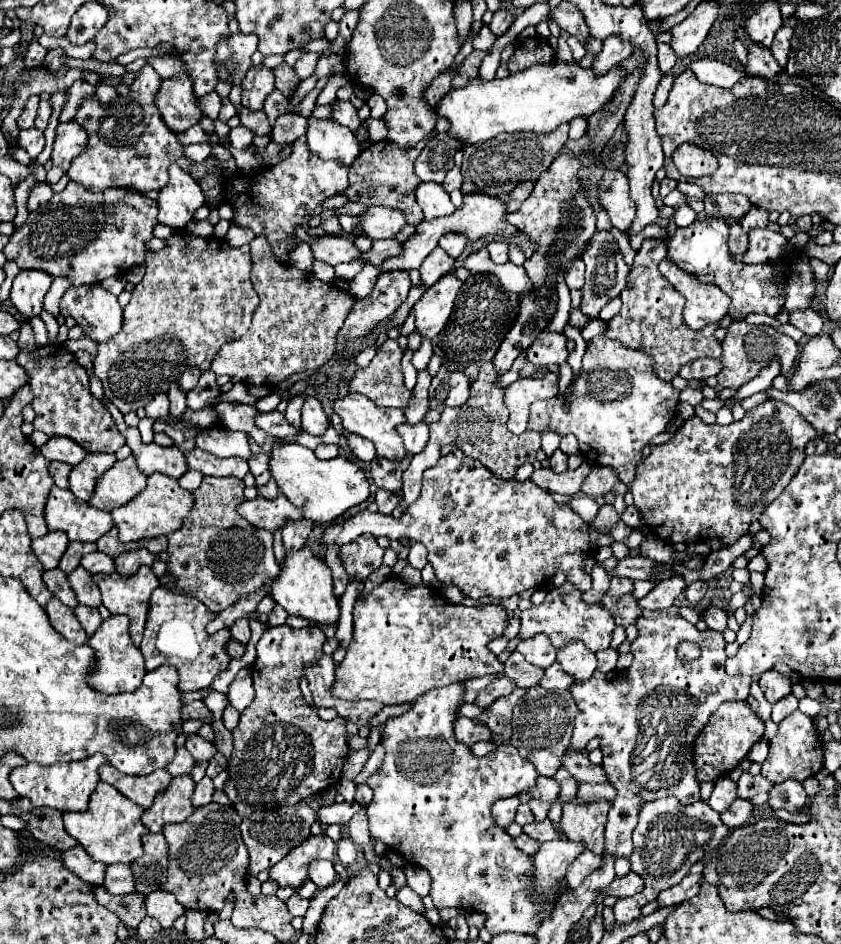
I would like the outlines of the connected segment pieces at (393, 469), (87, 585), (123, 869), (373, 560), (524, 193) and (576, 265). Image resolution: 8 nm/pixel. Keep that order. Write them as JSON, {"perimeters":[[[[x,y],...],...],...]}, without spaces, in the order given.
{"perimeters":[[[[410,453],[406,455],[406,463],[390,463],[388,459],[376,459],[372,465],[372,479],[376,487],[390,487],[398,491],[402,487],[402,473],[410,463]]],[[[76,567],[70,575],[68,575],[68,581],[78,597],[78,601],[82,605],[88,605],[88,607],[100,607],[102,605],[102,599],[100,599],[100,589],[98,585],[92,581],[92,575],[84,569],[84,567]]],[[[108,865],[106,869],[106,891],[114,895],[124,895],[124,893],[134,893],[136,891],[136,881],[130,865]]],[[[362,535],[356,541],[342,547],[338,559],[342,561],[350,579],[366,581],[368,575],[382,565],[382,555],[384,549],[376,543],[376,537]]],[[[524,181],[524,183],[518,183],[518,187],[514,191],[510,191],[510,201],[508,201],[508,211],[516,211],[520,209],[520,205],[530,197],[534,189],[534,181]]],[[[581,258],[572,263],[564,275],[565,282],[570,290],[581,289],[585,283],[585,264]]]]}

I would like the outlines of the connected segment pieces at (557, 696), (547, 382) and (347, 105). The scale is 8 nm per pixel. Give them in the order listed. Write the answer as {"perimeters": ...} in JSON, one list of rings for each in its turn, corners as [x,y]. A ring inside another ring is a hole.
{"perimeters":[[[[534,685],[528,689],[526,699],[522,699],[522,703],[514,709],[510,743],[520,749],[520,755],[526,761],[530,761],[540,775],[554,777],[558,767],[562,765],[562,757],[570,747],[574,717],[576,717],[576,703],[568,689],[548,691],[540,685]]],[[[548,373],[542,379],[518,379],[506,389],[506,407],[510,411],[508,429],[514,435],[520,435],[528,427],[528,407],[538,399],[552,399],[558,393],[558,377]]],[[[334,99],[332,101],[332,121],[348,127],[352,133],[356,133],[362,125],[362,121],[358,119],[358,111],[350,101],[342,101],[342,99]]]]}

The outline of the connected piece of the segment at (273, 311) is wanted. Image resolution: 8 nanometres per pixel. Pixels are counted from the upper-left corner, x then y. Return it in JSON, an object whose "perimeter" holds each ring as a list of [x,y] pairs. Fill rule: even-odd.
{"perimeter":[[[262,235],[254,237],[250,251],[250,279],[260,297],[260,305],[254,311],[246,335],[226,343],[218,351],[212,361],[212,371],[216,375],[240,377],[246,385],[278,385],[294,373],[318,371],[334,355],[336,335],[354,309],[354,295],[332,283],[322,283],[312,273],[274,263],[270,245]]]}

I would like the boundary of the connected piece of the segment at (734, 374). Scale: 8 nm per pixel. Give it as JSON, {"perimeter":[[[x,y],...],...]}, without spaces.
{"perimeter":[[[734,321],[728,327],[728,333],[722,341],[722,365],[724,365],[724,369],[718,373],[720,387],[728,387],[728,389],[742,387],[744,383],[752,381],[764,367],[768,367],[776,355],[782,357],[782,375],[788,375],[796,369],[800,349],[798,349],[794,339],[776,331],[770,325],[750,325],[746,321]]]}

